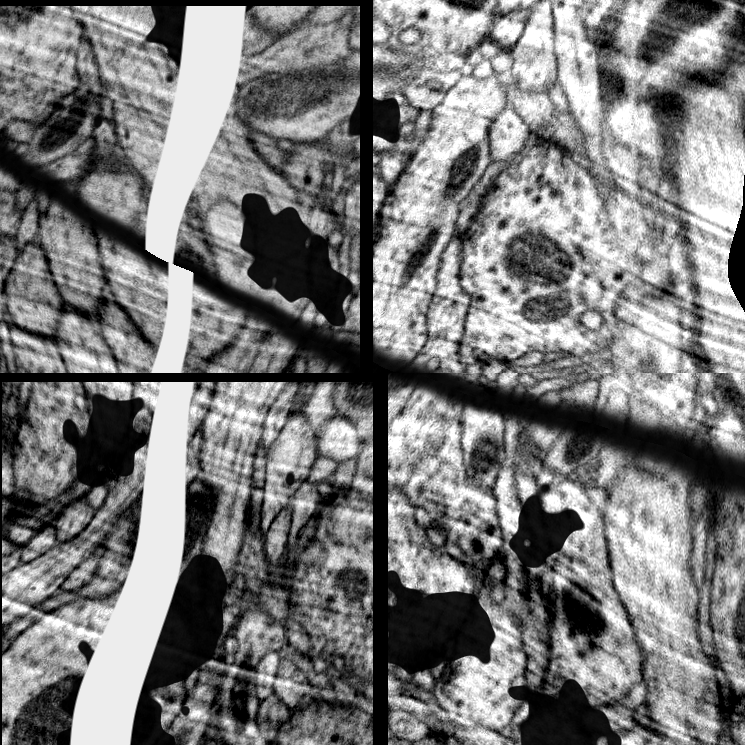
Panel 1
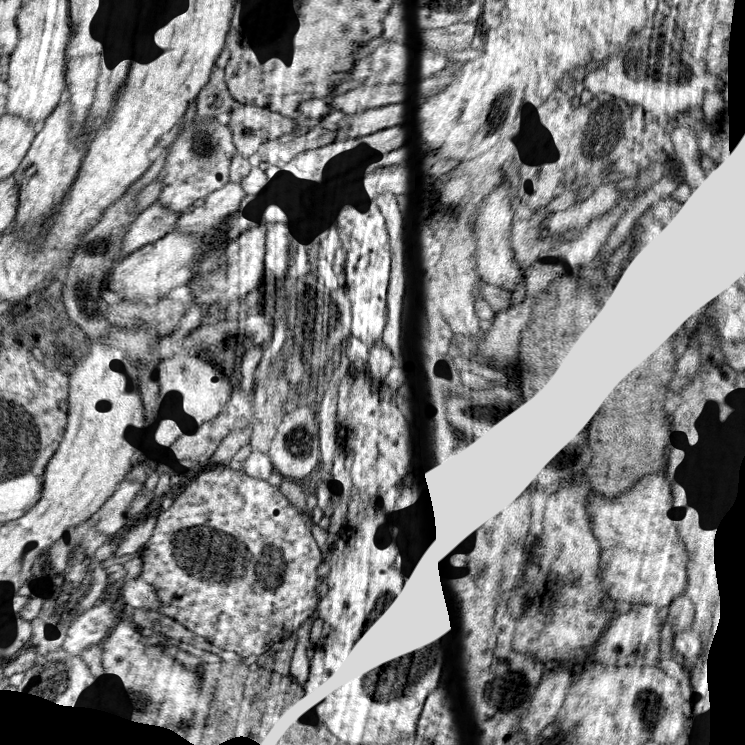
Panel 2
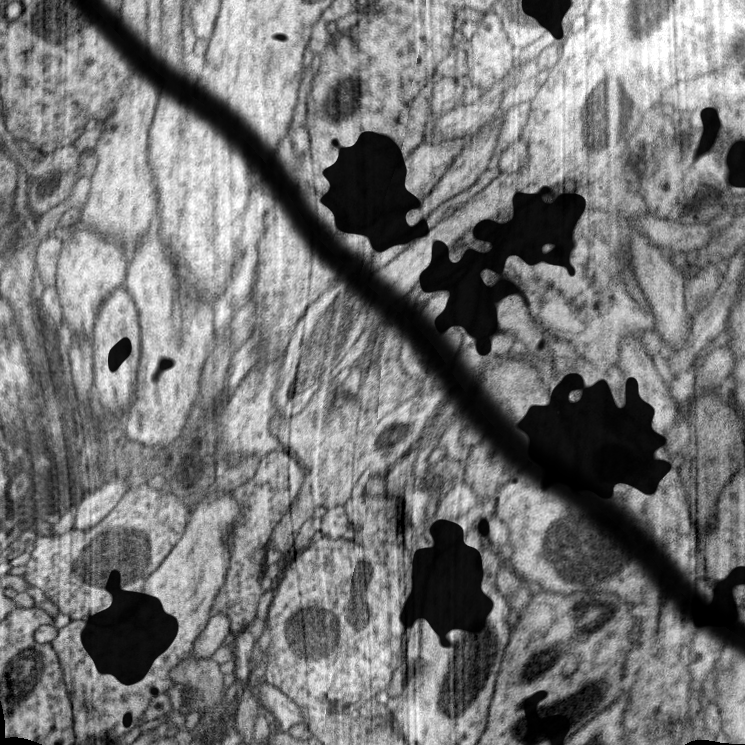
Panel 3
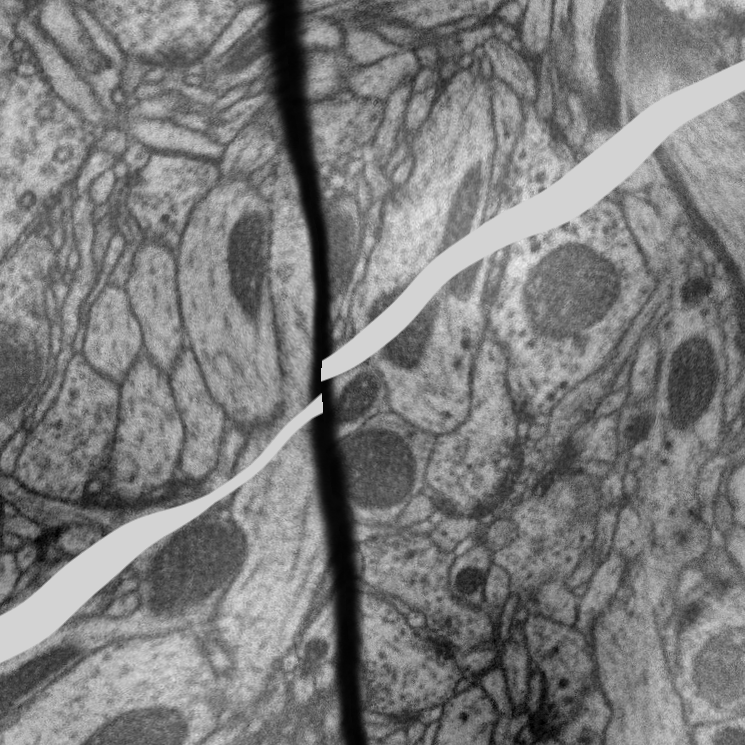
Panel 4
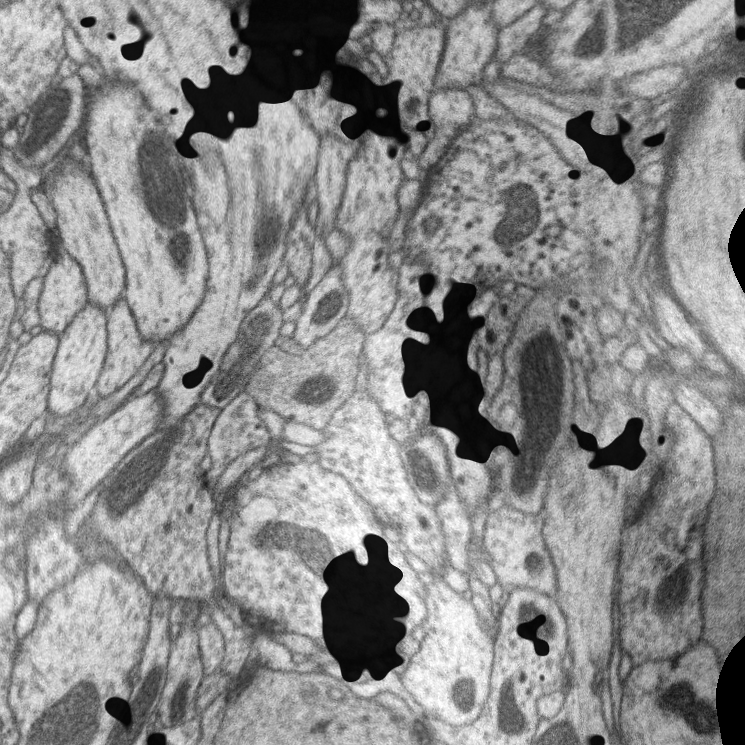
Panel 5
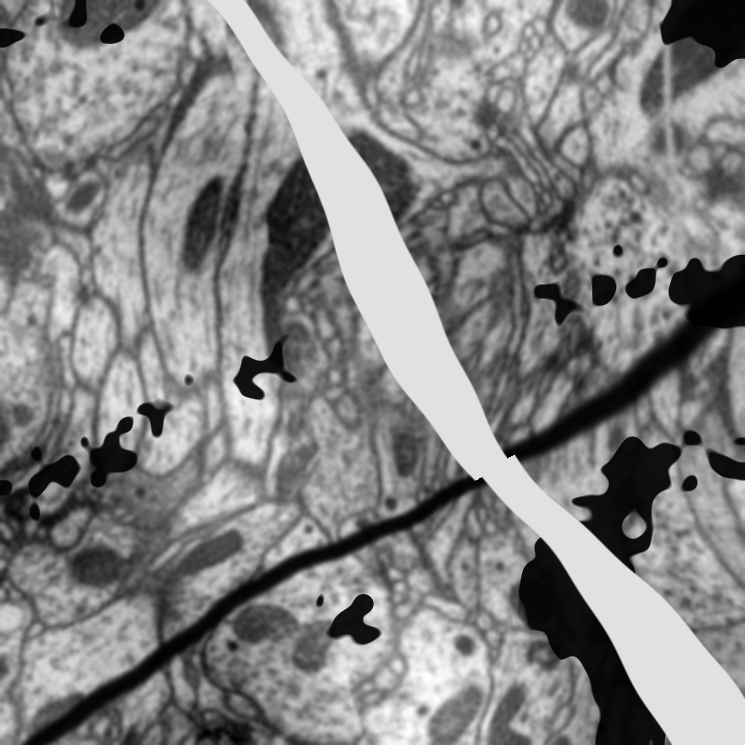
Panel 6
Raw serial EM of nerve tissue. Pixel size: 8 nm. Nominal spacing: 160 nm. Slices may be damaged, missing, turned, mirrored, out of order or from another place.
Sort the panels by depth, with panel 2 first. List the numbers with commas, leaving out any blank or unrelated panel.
2, 3, 6, 5, 1, 4

